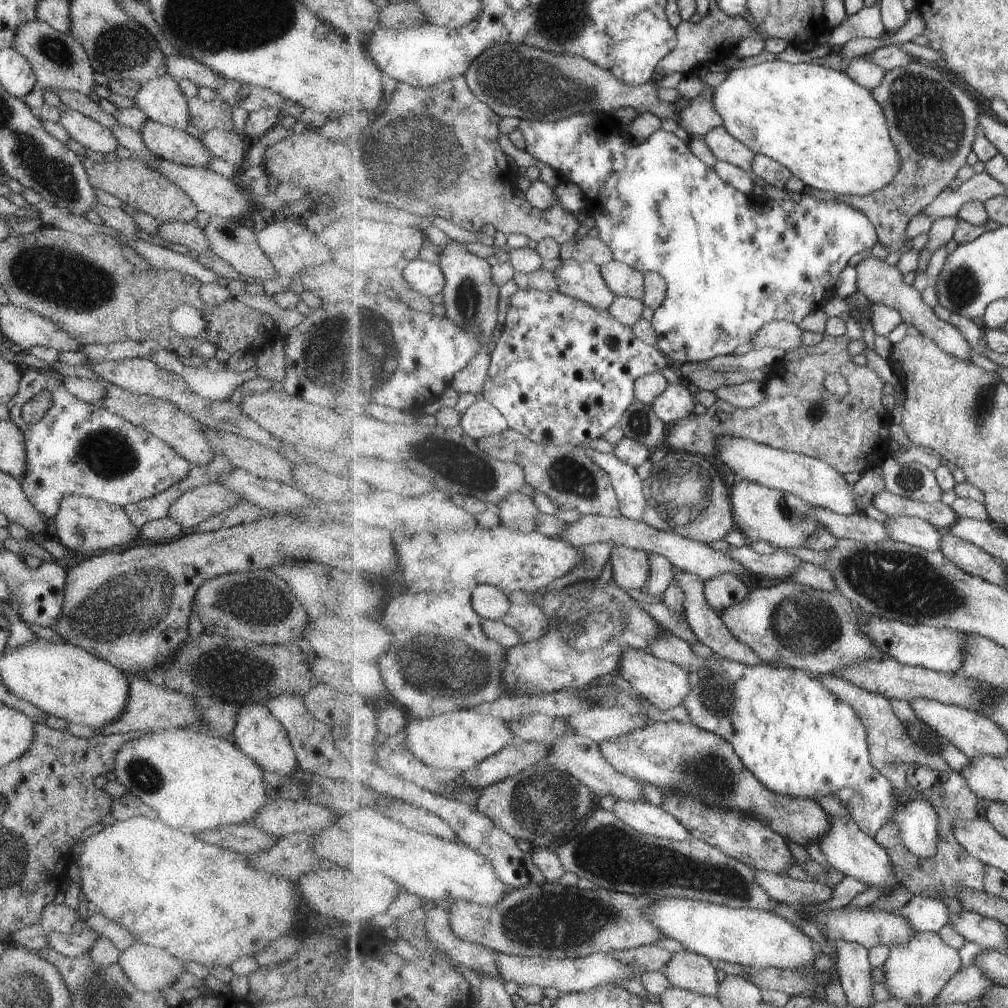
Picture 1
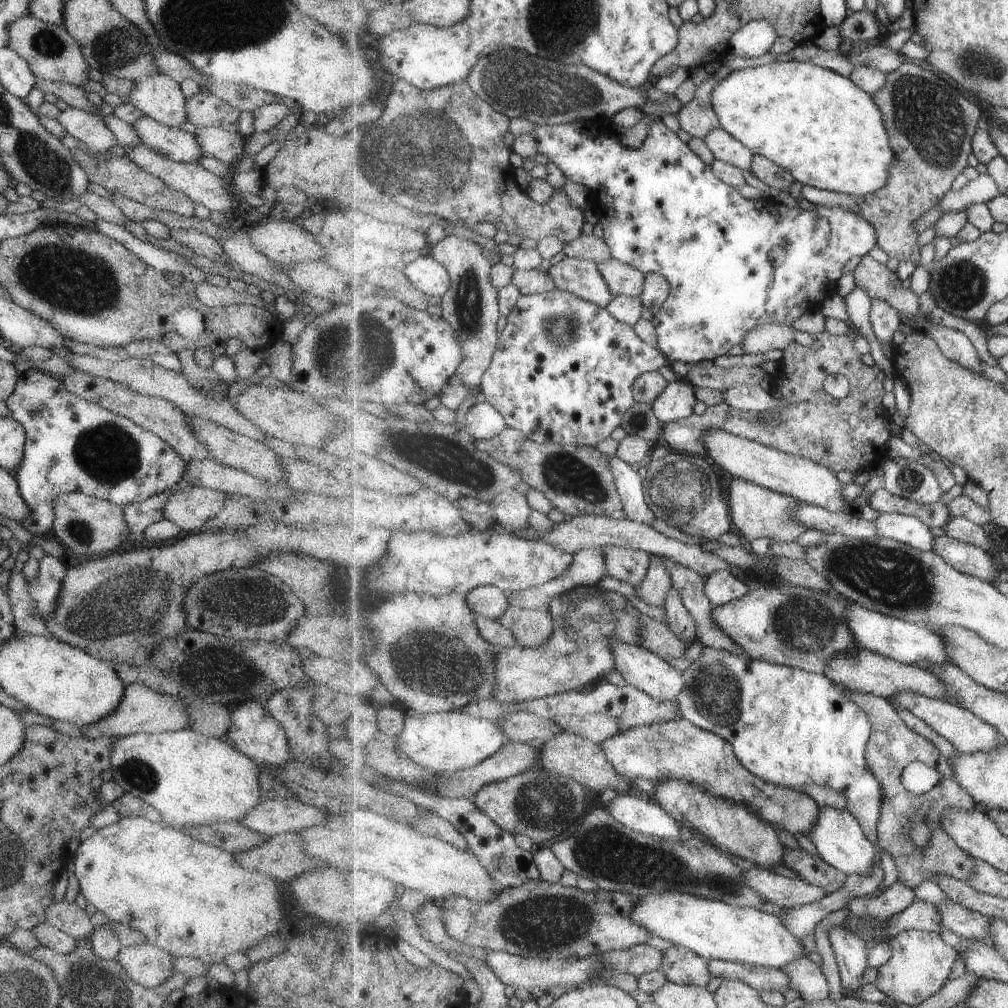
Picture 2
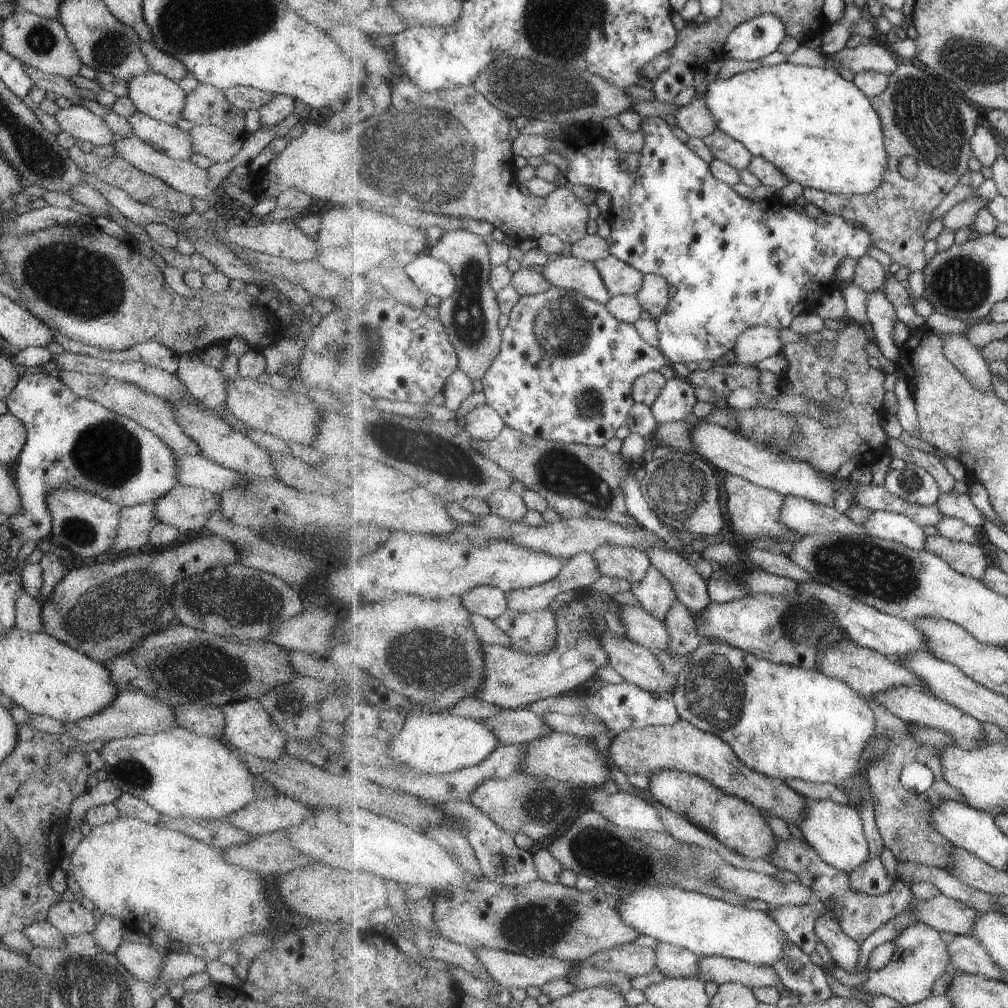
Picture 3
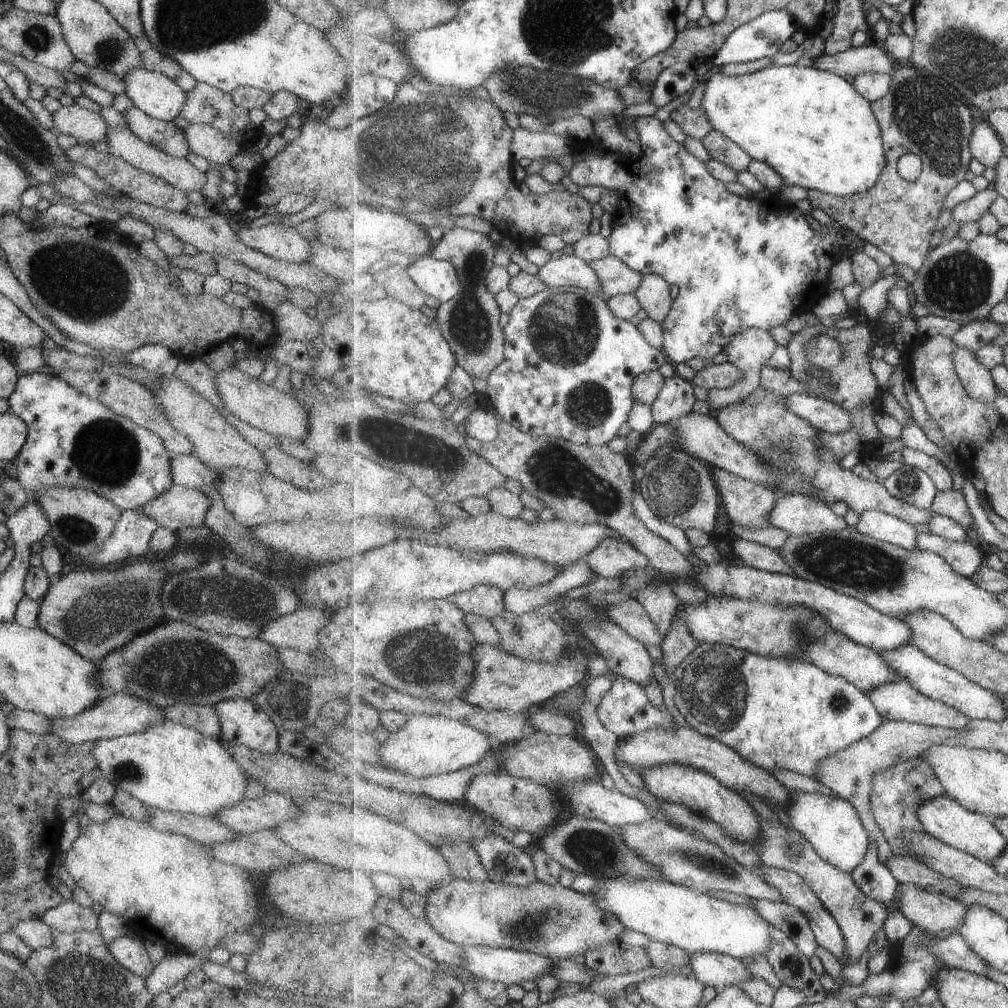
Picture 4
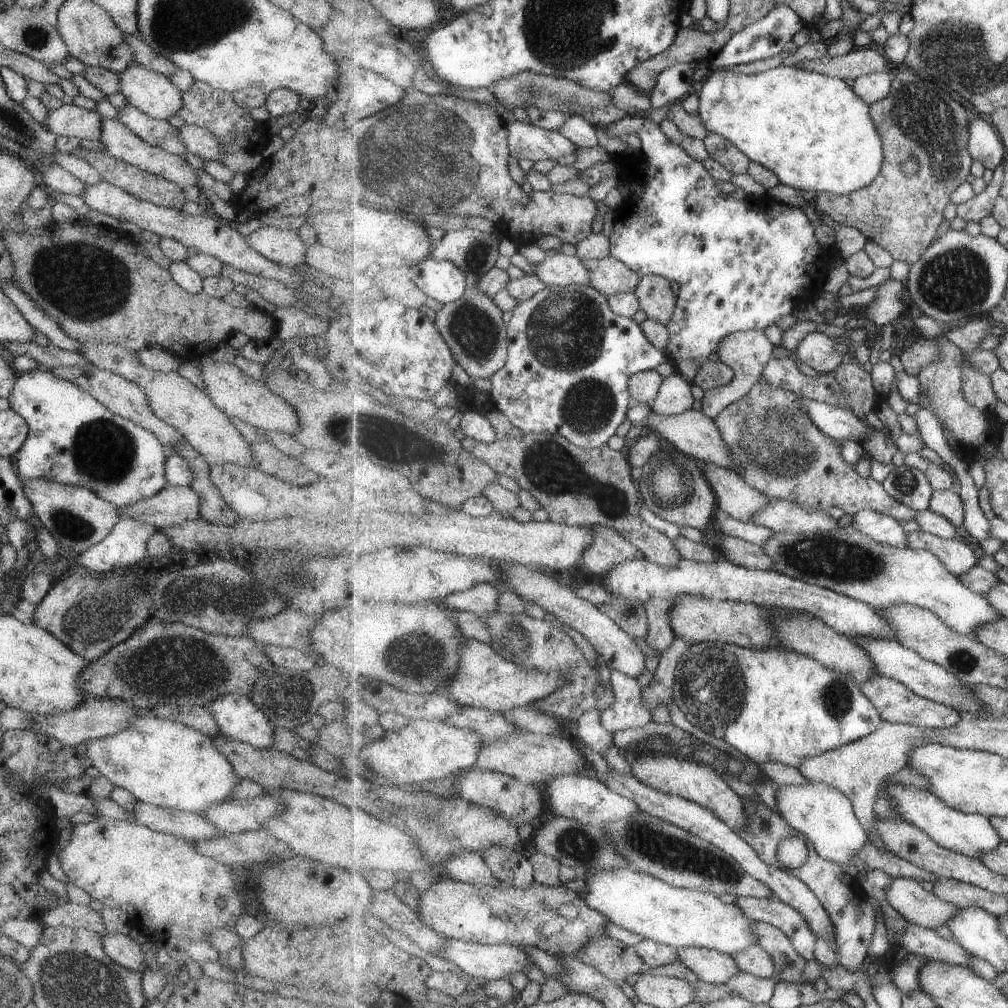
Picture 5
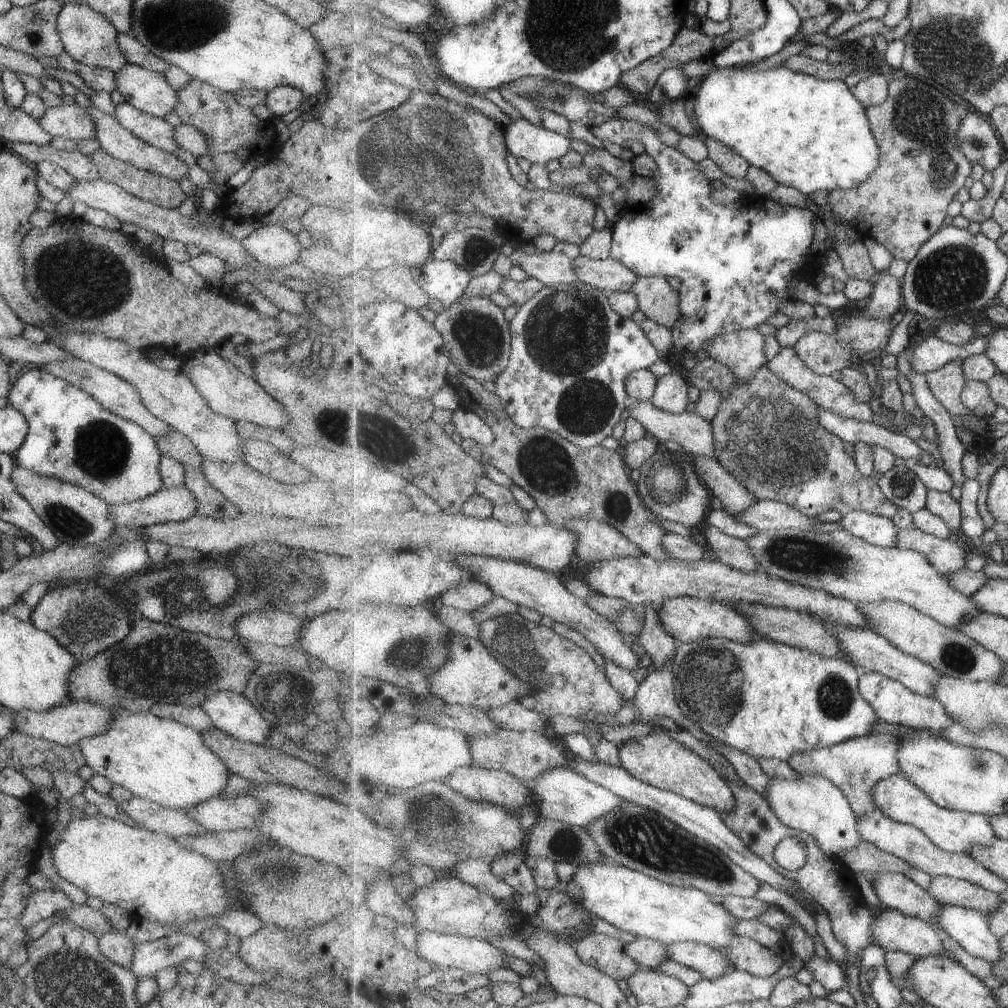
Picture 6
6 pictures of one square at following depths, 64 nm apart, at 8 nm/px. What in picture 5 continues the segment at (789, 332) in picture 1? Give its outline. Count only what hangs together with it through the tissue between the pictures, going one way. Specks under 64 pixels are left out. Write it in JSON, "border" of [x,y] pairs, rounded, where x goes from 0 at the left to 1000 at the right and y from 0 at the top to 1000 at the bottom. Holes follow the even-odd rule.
{"border":[[[751,326],[731,328],[719,334],[709,350],[715,359],[727,365],[729,375],[721,383],[699,388],[699,393],[695,397],[695,408],[703,413],[703,415],[710,416],[720,403],[727,401],[730,397],[733,397],[737,392],[745,388],[749,384],[749,381],[754,379],[757,367],[759,367],[761,360],[767,355],[767,345],[769,344],[765,341],[765,337],[761,335],[759,328]]]}

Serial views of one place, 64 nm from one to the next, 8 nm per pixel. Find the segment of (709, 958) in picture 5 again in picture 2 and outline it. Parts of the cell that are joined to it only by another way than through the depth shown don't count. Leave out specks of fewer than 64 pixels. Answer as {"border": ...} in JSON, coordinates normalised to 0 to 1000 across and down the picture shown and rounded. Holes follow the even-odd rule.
{"border":[[[703,951],[703,962],[707,969],[715,968],[715,971],[735,972],[750,982],[775,983],[785,981],[783,966],[776,961],[768,959],[757,960],[757,958],[746,958],[733,954],[723,954],[721,952]]]}

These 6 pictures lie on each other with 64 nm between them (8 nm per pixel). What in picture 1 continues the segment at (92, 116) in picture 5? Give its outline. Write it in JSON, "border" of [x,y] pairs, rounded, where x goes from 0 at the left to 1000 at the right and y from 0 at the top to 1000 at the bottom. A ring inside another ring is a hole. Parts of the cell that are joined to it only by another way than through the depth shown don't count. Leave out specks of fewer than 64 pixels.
{"border":[[[64,109],[57,121],[81,147],[109,157],[118,145],[108,128],[77,110]]]}

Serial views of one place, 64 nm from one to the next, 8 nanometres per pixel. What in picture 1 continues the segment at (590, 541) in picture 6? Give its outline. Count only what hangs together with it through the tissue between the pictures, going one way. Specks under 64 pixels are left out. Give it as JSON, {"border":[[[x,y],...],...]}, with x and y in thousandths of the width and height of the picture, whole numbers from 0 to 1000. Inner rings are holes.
{"border":[[[609,541],[604,556],[607,558],[608,573],[619,583],[636,584],[646,570],[645,550],[620,541]]]}

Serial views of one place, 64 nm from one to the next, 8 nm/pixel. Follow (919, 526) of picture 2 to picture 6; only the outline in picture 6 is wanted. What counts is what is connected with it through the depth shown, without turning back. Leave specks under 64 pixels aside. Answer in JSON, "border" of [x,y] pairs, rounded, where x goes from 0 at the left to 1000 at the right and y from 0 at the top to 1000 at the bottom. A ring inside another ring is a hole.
{"border":[[[846,507],[835,512],[833,520],[840,528],[871,543],[889,542],[893,527],[884,514],[856,507]]]}

